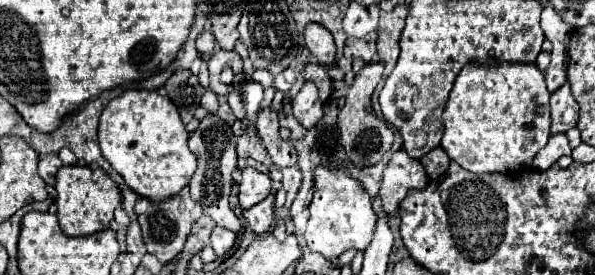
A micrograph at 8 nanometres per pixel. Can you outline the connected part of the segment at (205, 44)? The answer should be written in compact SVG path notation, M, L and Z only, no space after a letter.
M203 30L199 34L199 38L197 38L197 50L199 50L199 54L203 58L207 58L207 56L213 54L213 50L215 50L215 38L213 38L213 34L209 30Z

